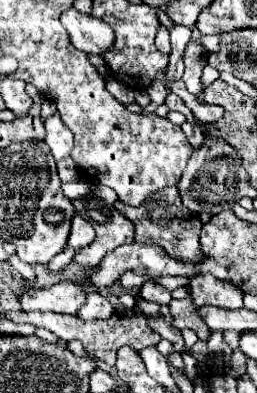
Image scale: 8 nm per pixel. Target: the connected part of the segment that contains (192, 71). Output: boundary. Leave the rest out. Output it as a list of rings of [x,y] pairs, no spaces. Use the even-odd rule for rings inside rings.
[[[190,41],[186,45],[186,51],[184,51],[184,65],[186,65],[186,71],[184,71],[184,77],[182,81],[186,83],[188,91],[192,95],[200,95],[202,93],[202,69],[206,67],[207,63],[202,58],[207,55],[207,49],[204,49],[202,41]]]

